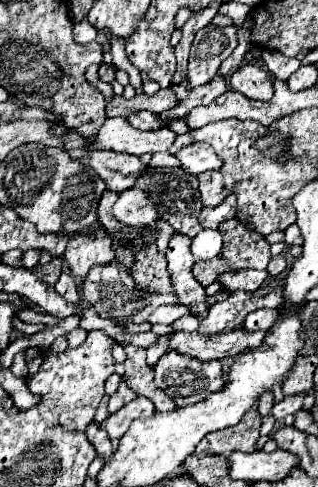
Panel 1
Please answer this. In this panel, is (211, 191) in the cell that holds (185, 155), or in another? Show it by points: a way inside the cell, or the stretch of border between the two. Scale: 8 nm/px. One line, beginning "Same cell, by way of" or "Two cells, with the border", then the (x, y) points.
Two cells, with the border (197, 176), (200, 173), (203, 173), (204, 171), (221, 170)

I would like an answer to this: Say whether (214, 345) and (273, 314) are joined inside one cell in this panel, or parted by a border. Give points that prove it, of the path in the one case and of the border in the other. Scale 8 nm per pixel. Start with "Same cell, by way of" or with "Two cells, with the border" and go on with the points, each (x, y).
Two cells, with the border (243, 326), (243, 328), (246, 331), (254, 332), (269, 330)

